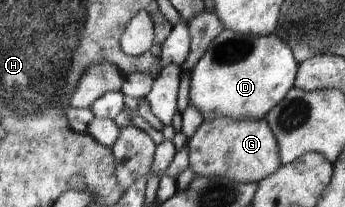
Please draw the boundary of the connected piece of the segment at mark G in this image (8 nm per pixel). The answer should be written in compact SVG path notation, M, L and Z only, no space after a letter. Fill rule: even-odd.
M219 117L215 120L204 120L188 143L191 170L197 176L205 178L219 176L239 184L258 183L282 165L279 158L279 144L264 118L233 120Z

